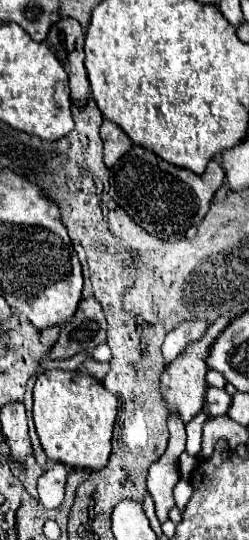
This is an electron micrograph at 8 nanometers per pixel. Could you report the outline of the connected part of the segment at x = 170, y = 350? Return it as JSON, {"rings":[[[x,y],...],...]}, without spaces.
{"rings":[[[186,321],[186,323],[178,325],[174,331],[170,331],[162,345],[164,363],[166,365],[172,363],[172,359],[176,359],[176,355],[180,355],[180,351],[184,351],[184,347],[188,347],[188,343],[196,343],[196,339],[200,339],[200,335],[204,335],[206,327],[208,325],[204,321]]]}

